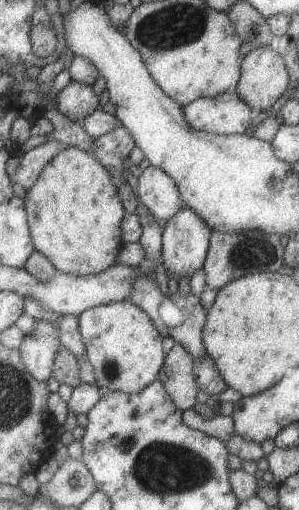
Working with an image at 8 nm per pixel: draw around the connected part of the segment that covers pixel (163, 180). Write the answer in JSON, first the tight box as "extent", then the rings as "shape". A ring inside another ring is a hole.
{"extent":[138,165,184,222],"shape":[[[149,165],[138,179],[138,197],[160,222],[169,220],[184,207],[176,184],[165,174],[165,170]]]}

